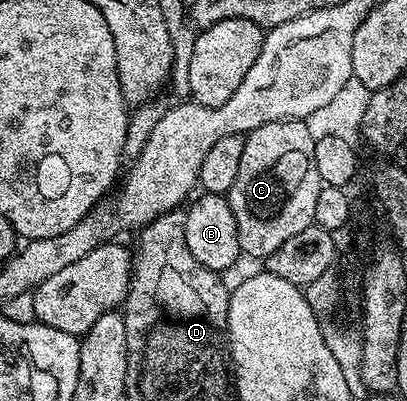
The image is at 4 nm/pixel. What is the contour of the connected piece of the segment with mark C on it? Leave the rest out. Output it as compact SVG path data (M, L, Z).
M281 119L245 136L244 157L236 173L236 185L228 196L243 256L265 261L288 237L296 237L314 223L316 197L323 181L316 173L314 138L300 119Z

